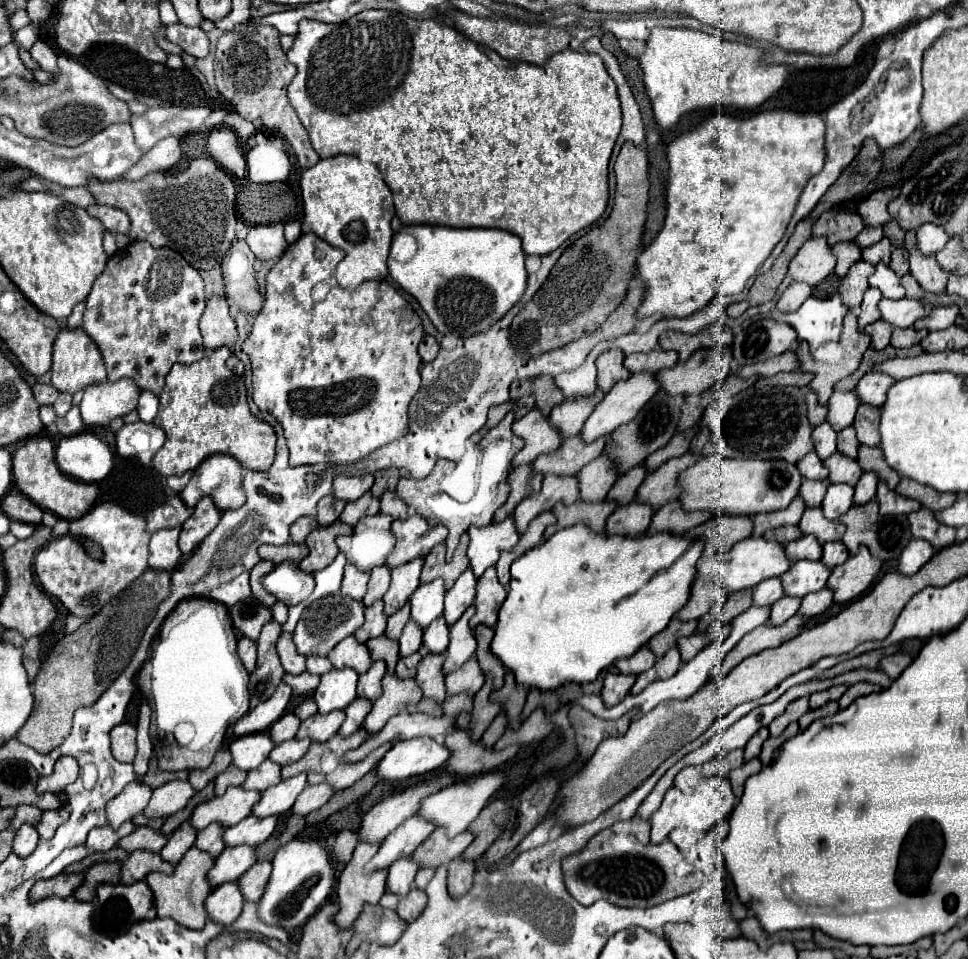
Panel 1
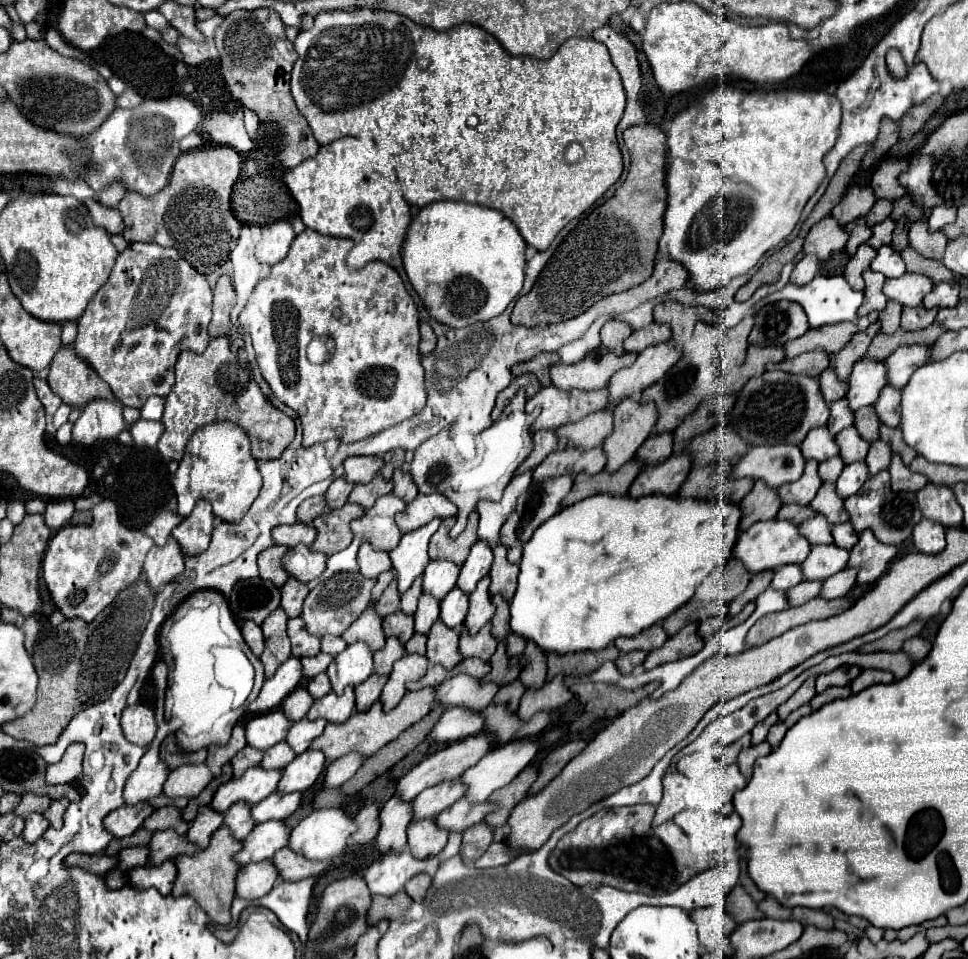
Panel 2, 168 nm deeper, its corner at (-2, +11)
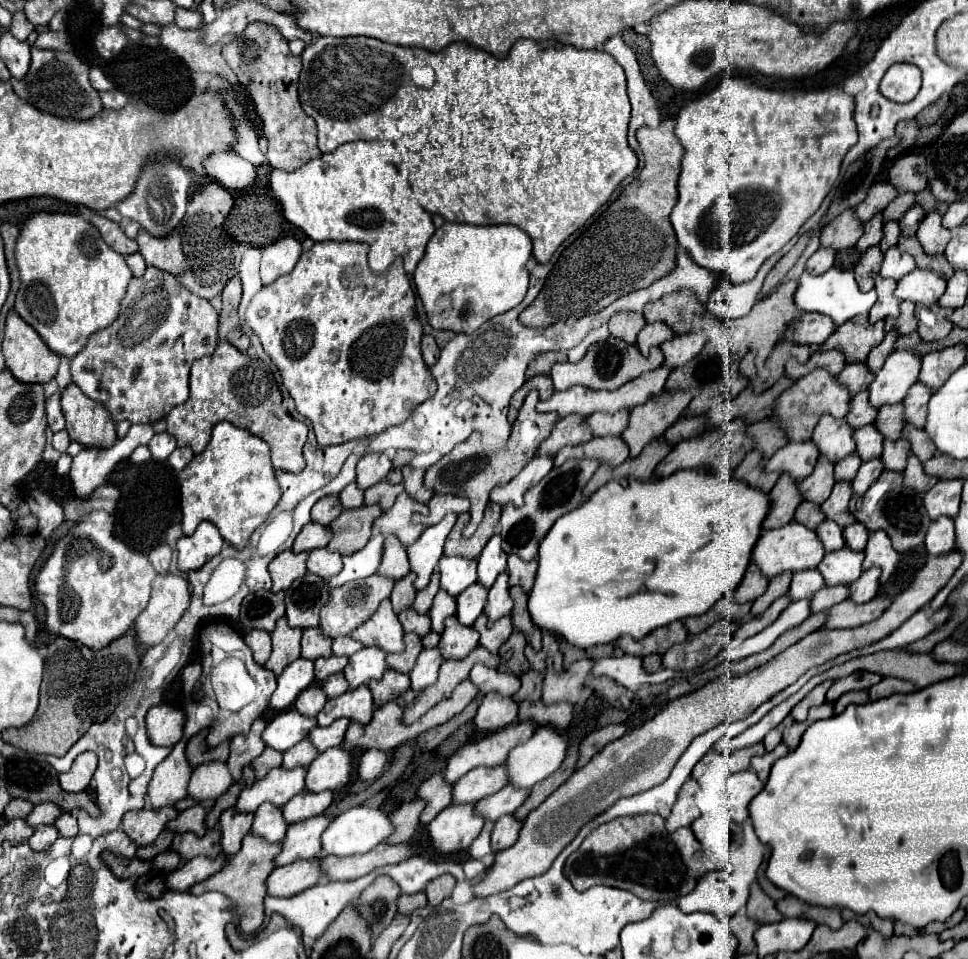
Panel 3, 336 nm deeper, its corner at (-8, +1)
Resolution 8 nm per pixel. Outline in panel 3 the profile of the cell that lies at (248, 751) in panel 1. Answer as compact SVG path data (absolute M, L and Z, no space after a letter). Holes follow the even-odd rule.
M287 709L279 713L263 731L263 741L267 747L285 753L299 741L307 737L307 733L315 727L315 719L301 715L295 709Z

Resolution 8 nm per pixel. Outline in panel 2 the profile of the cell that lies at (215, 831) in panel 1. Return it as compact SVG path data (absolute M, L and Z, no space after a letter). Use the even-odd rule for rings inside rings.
M239 801L225 813L225 825L233 831L237 839L245 839L253 827L257 825L251 817L251 805L247 801Z

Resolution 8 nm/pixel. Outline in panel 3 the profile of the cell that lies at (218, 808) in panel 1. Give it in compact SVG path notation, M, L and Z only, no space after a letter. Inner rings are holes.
M305 767L295 769L271 769L263 779L255 781L249 789L243 789L235 809L253 813L261 803L275 803L283 807L293 795L303 791L305 785Z

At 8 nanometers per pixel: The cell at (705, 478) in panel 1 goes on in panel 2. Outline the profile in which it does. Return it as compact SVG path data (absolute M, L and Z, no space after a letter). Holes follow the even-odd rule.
M797 445L751 447L749 453L735 465L733 477L753 477L765 481L769 487L781 487L797 481L805 469L805 457Z

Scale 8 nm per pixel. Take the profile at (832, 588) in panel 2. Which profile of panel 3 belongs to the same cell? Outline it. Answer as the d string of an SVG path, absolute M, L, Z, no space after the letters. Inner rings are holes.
M871 567L867 571L861 573L861 577L851 583L851 601L853 603L867 603L875 597L877 589L879 589L879 575L881 571L877 567Z

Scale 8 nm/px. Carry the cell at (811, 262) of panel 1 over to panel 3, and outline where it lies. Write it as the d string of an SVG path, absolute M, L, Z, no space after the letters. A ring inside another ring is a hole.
M843 211L839 217L835 217L829 225L821 229L819 241L821 241L821 247L843 251L853 247L861 235L863 235L861 221L855 217L853 211Z

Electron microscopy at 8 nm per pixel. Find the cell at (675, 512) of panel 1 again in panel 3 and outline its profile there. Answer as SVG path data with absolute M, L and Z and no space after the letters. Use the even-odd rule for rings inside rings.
M751 451L751 453L745 455L743 463L739 463L733 469L733 477L737 481L749 483L751 487L755 487L763 493L769 493L771 487L775 485L775 481L779 479L779 473L763 473L763 467L765 467L763 455L757 453L757 451Z

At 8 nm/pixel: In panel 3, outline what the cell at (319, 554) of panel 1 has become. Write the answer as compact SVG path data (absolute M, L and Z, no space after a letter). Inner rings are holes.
M379 505L359 507L343 511L331 525L333 539L329 541L329 551L339 551L341 555L351 555L365 547L365 543L371 539L371 525L381 515Z

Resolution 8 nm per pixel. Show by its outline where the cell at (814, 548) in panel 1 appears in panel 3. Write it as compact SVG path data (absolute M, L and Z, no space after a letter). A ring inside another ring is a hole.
M831 519L823 521L823 523L815 529L815 533L819 533L819 539L821 539L821 543L823 543L823 547L825 547L827 553L845 547L843 535L841 535L843 531L841 531L841 527L839 527L835 521L831 521Z

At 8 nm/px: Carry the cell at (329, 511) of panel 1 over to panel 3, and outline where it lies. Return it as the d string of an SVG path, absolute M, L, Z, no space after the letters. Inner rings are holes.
M351 483L339 493L339 501L343 509L357 509L363 505L363 491L357 487L357 483Z

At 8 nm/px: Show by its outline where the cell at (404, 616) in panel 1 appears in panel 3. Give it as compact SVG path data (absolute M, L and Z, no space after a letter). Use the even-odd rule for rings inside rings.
M435 571L433 575L431 575L431 581L429 581L429 585L423 589L423 591L419 591L417 593L417 599L415 599L415 603L413 603L413 611L417 611L417 613L429 613L429 609L431 609L431 603L433 603L433 597L435 597L435 593L439 591L439 573Z

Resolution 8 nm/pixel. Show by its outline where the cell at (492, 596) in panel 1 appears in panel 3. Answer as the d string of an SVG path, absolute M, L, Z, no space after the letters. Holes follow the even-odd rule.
M509 555L507 561L507 575L509 575L509 587L519 585L525 593L531 591L533 579L537 571L537 561L521 561L517 555Z

